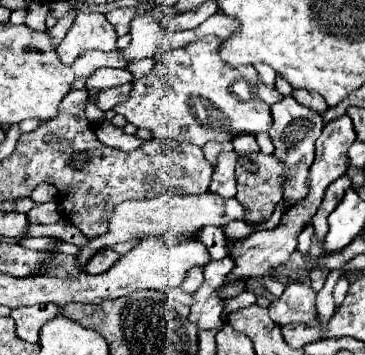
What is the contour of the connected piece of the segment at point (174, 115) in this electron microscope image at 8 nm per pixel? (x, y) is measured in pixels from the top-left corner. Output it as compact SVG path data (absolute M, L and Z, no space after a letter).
M202 36L184 48L162 56L152 72L134 82L134 88L122 104L114 106L136 128L146 128L154 138L186 140L196 146L206 142L230 142L240 134L268 132L272 124L270 106L284 98L276 88L266 86L254 66L226 68L218 52L216 36Z

